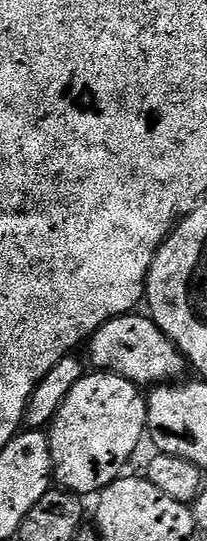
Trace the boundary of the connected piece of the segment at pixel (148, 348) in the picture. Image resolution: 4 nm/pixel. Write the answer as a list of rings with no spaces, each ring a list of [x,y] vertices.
[[[132,312],[109,320],[90,339],[91,362],[96,371],[110,372],[140,388],[171,384],[188,373],[189,363],[146,313]]]

